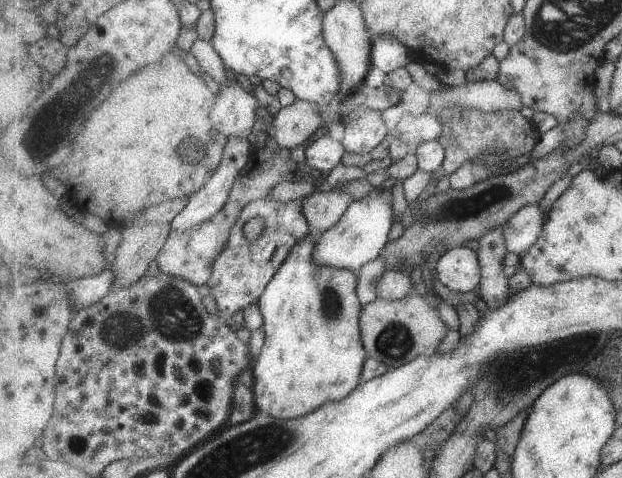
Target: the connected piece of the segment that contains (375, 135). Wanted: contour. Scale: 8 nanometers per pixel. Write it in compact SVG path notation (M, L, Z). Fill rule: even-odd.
M367 108L364 115L360 115L360 119L345 123L345 133L341 142L348 153L371 153L384 140L389 140L390 131L380 112Z

